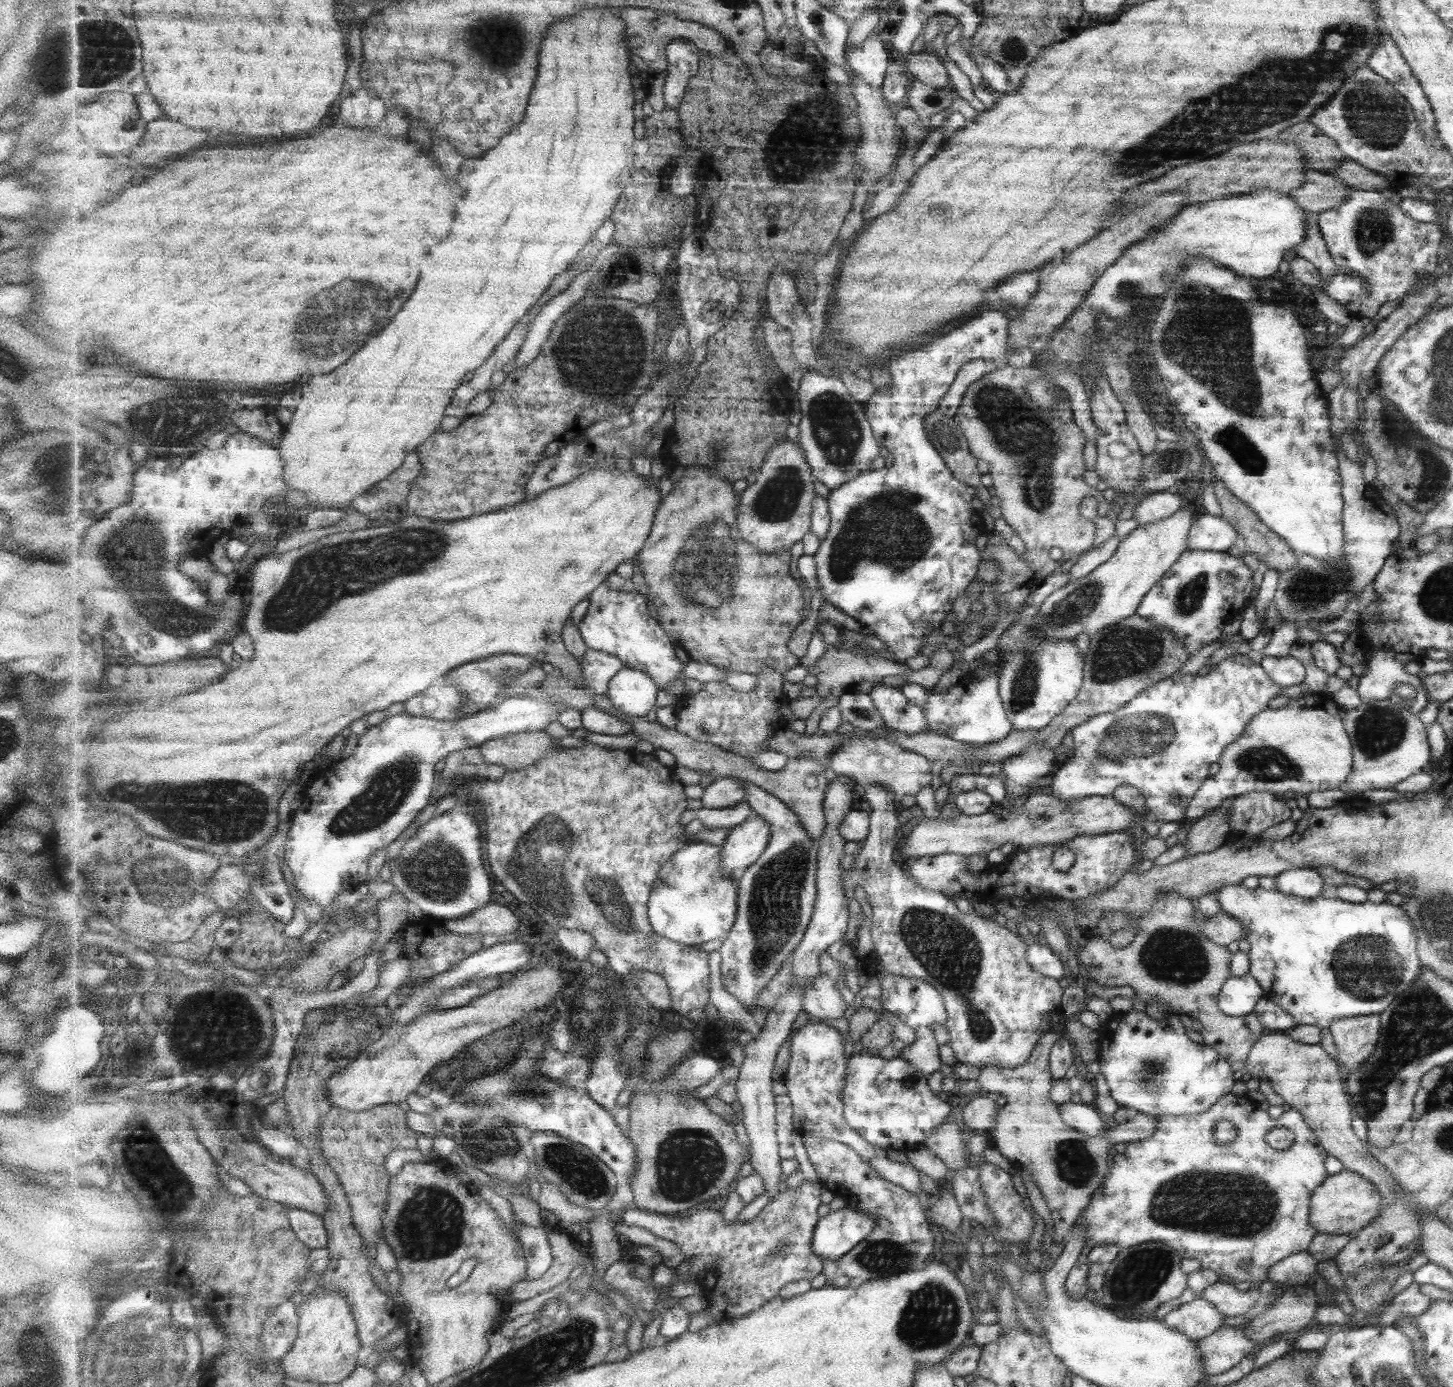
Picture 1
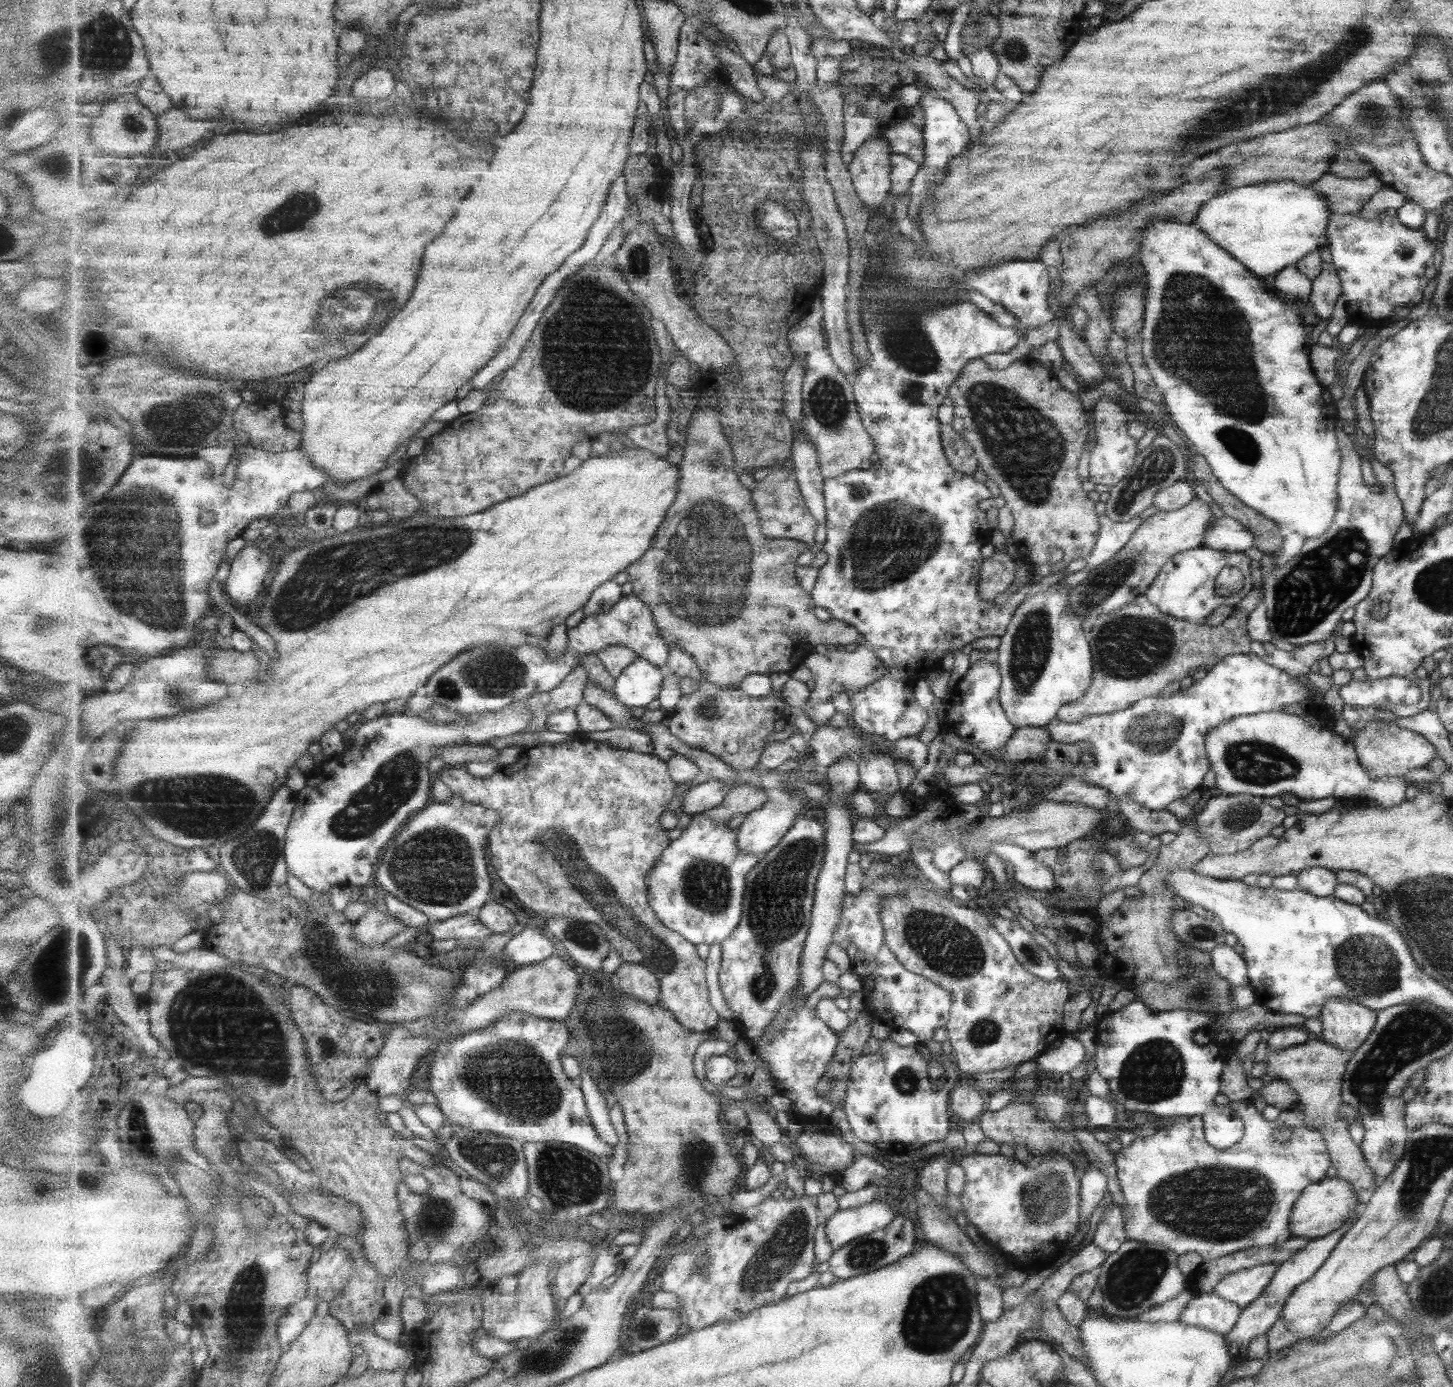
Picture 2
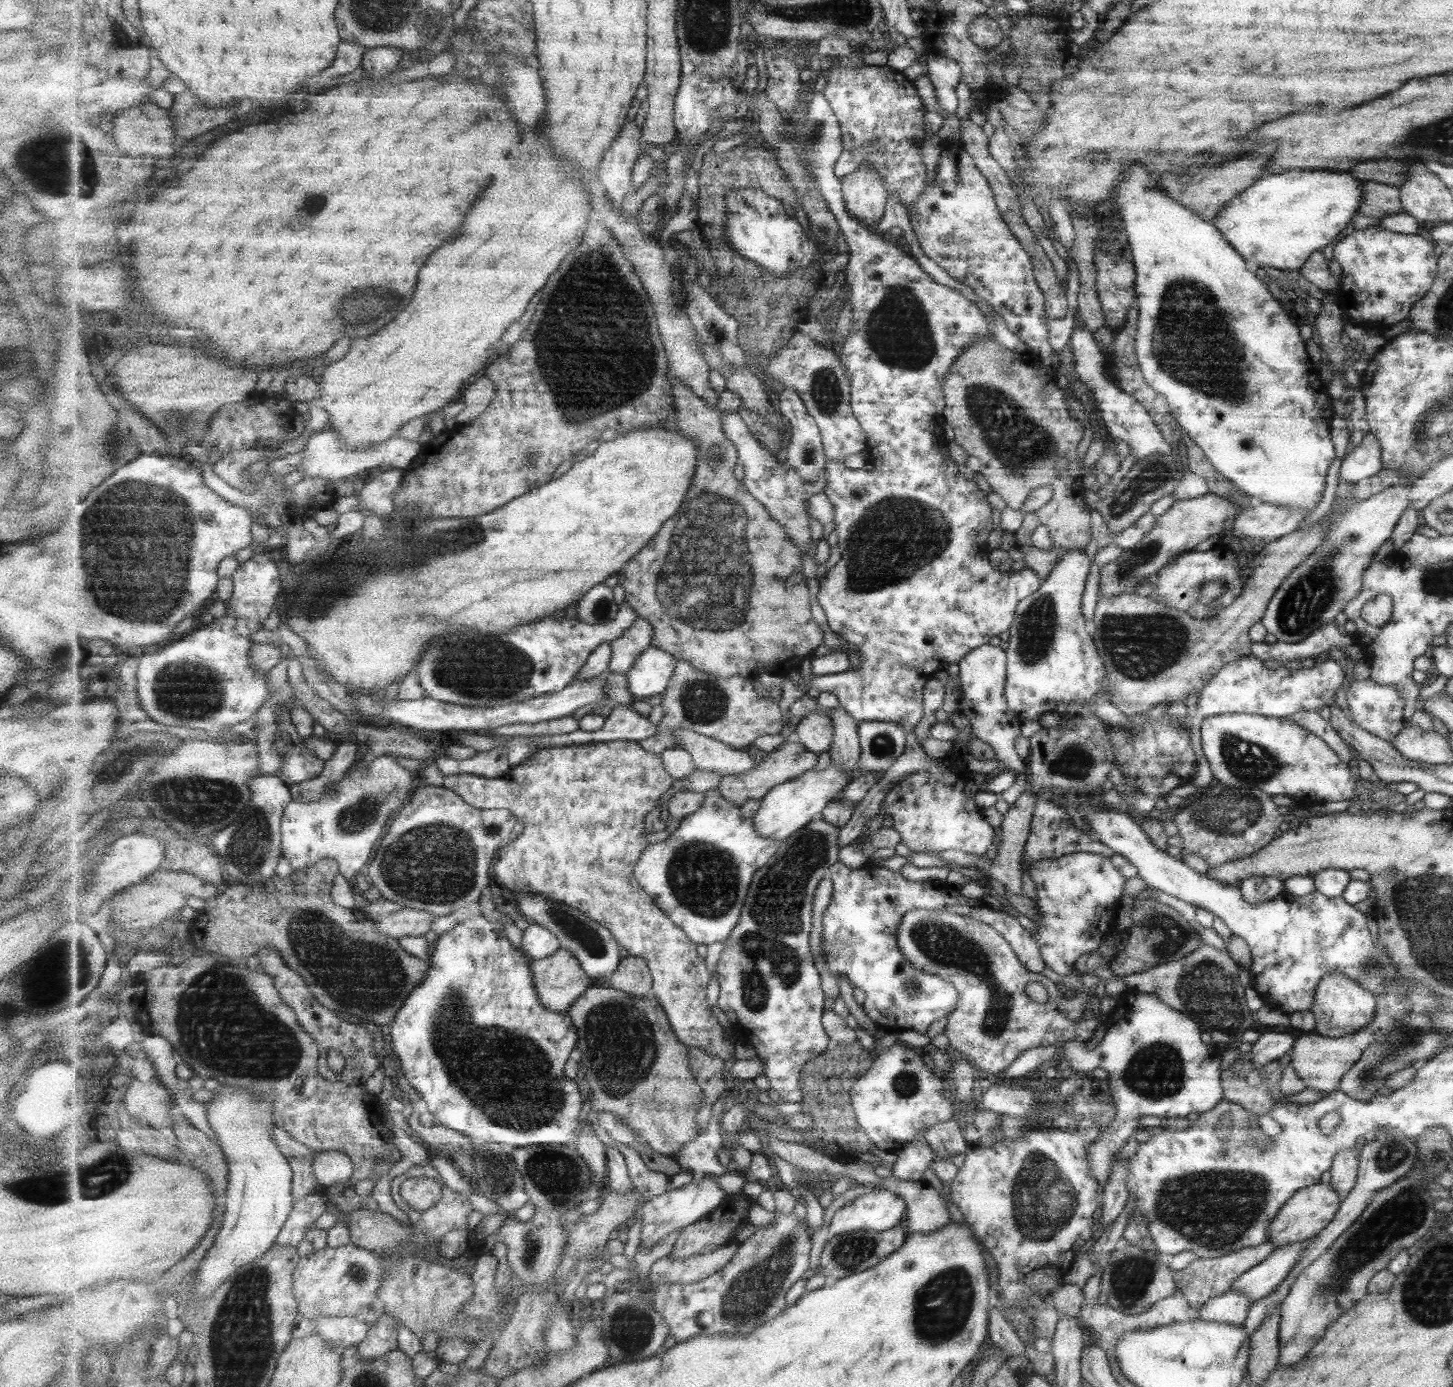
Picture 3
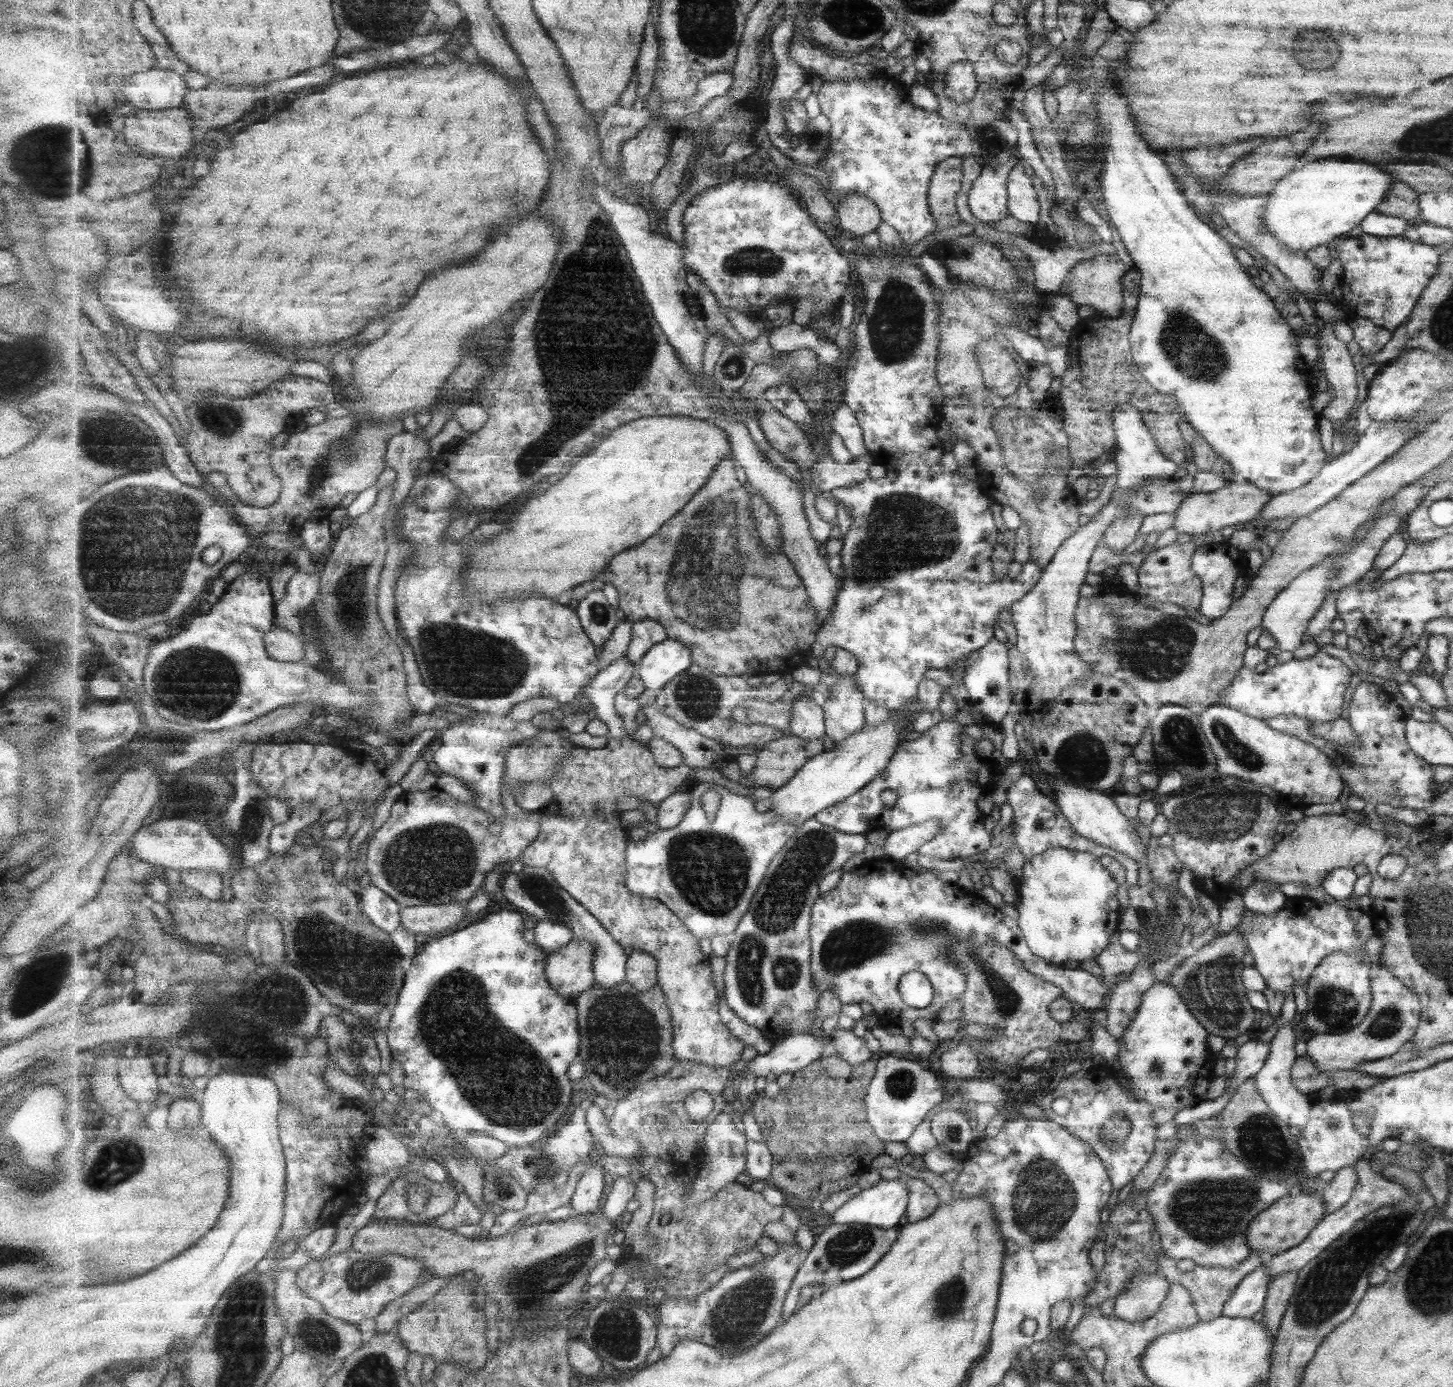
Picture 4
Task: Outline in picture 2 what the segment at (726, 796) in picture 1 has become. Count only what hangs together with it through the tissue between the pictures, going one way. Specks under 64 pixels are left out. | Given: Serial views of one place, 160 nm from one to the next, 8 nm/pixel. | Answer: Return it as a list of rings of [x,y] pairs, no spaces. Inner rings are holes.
[[[713,779],[690,787],[684,796],[680,810],[691,816],[704,814],[708,810],[721,806],[723,799],[732,788],[732,785],[726,785]]]

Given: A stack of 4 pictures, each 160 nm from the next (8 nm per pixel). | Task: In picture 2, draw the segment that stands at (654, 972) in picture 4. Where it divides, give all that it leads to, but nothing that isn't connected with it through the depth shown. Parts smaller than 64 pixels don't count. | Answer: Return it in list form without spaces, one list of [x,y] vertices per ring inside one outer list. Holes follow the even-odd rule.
[[[622,962],[611,974],[615,992],[629,995],[651,1005],[659,1005],[662,995],[661,980],[649,967]]]

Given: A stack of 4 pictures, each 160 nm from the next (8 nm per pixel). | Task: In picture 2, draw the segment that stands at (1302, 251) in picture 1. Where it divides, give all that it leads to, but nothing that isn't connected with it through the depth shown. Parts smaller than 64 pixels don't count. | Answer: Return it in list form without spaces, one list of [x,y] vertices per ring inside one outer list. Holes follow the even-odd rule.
[[[1321,262],[1319,275],[1312,280],[1307,307],[1317,320],[1330,320],[1333,306],[1341,294],[1337,272],[1331,264]]]

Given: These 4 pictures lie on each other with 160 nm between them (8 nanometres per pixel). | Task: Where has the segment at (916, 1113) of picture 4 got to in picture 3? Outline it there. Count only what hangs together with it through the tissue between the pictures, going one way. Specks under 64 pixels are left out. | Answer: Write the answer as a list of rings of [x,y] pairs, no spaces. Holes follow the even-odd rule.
[[[895,1042],[889,1048],[873,1051],[872,1054],[875,1056],[874,1065],[853,1085],[851,1096],[858,1123],[877,1148],[898,1152],[921,1134],[925,1137],[930,1126],[949,1121],[957,1114],[953,1112],[955,1105],[952,1100],[945,1098],[945,1086],[941,1077],[937,1078],[933,1074],[933,1068],[927,1068],[923,1058],[917,1056],[913,1050],[905,1048],[905,1044]]]

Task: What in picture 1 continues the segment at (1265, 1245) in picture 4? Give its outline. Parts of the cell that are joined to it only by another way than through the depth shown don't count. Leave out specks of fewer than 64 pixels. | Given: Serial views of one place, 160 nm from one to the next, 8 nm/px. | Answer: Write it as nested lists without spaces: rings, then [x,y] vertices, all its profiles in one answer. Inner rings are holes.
[[[1341,1169],[1337,1174],[1327,1175],[1309,1200],[1309,1223],[1318,1234],[1350,1235],[1364,1228],[1379,1216],[1383,1200],[1367,1179],[1354,1171]]]

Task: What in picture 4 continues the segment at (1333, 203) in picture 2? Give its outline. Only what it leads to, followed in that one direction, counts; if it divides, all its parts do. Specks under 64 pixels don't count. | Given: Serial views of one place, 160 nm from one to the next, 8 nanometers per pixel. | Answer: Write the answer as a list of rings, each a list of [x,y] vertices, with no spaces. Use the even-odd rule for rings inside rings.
[[[1394,181],[1381,204],[1378,204],[1373,211],[1401,218],[1403,221],[1416,218],[1419,214],[1418,194],[1404,182]]]

